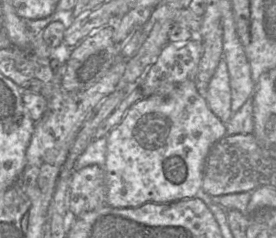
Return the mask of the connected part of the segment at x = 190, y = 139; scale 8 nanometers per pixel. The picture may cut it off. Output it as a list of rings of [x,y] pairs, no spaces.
[[[195,79],[185,80],[174,88],[163,88],[157,94],[141,99],[107,135],[106,204],[116,208],[138,207],[147,202],[169,203],[196,197],[202,186],[206,157],[211,147],[225,135],[226,124],[199,95]]]

